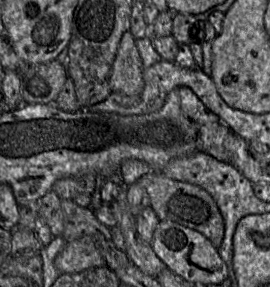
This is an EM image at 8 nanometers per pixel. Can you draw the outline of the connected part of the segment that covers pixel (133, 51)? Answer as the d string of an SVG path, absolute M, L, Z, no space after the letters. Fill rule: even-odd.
M128 31L120 40L109 76L112 93L138 96L143 91L144 67L135 41L134 36Z

